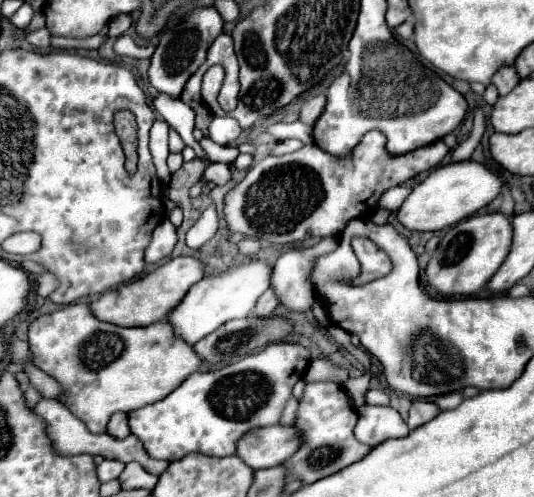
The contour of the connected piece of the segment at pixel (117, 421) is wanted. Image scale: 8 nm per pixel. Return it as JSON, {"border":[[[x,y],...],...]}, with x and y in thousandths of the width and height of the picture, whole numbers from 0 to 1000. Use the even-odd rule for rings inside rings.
{"border":[[[221,829],[206,841],[206,853],[202,853],[202,869],[210,877],[221,877],[221,881],[236,881],[243,873],[243,857],[240,857],[240,833],[236,829]]]}

